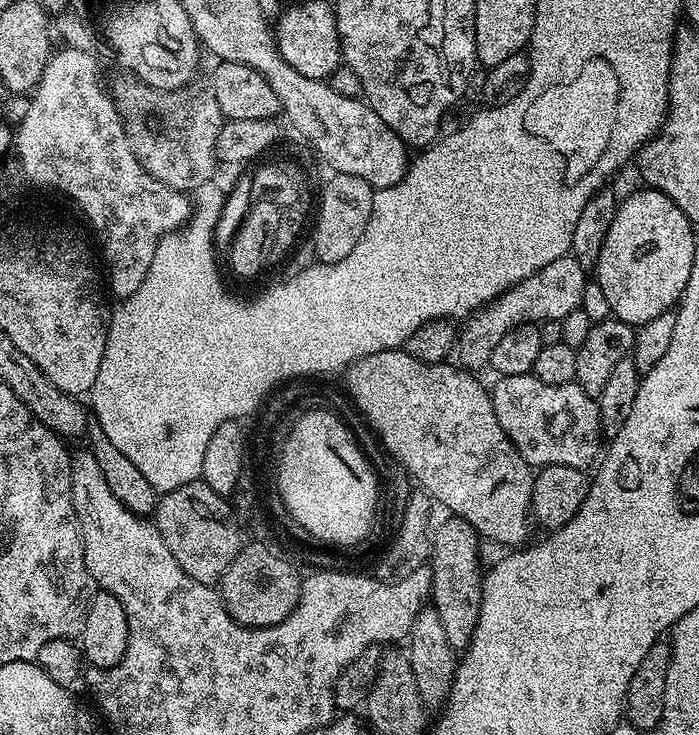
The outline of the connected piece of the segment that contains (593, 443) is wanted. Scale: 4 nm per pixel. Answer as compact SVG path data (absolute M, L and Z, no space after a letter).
M531 374L501 376L495 382L490 388L494 414L498 414L502 430L506 430L525 462L533 466L553 464L587 469L588 463L601 455L600 405L579 384L546 386L546 382Z

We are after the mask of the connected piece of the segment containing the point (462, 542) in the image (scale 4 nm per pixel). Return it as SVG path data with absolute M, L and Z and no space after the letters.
M448 518L445 524L435 525L430 536L430 567L432 570L431 607L436 609L442 622L446 642L457 650L467 649L474 638L474 626L478 626L478 614L482 610L482 567L480 568L480 544L470 522Z

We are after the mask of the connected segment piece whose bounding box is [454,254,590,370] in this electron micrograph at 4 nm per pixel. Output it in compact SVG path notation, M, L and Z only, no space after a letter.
M569 254L562 258L554 258L550 266L542 266L542 270L530 274L530 278L508 288L497 300L491 300L467 317L459 329L454 349L455 355L460 355L459 363L468 370L485 367L490 354L494 354L494 346L498 346L498 341L519 324L539 325L546 320L567 321L568 315L583 302L588 284L590 288L589 273L588 276L584 273L583 266L574 256Z

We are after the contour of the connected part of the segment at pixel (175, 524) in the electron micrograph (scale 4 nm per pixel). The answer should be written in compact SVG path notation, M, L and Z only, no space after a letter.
M201 479L178 486L173 492L165 492L156 501L154 523L158 534L162 534L162 542L170 546L170 554L174 554L178 566L182 566L194 582L219 585L230 562L234 562L241 550L240 528L228 503Z

